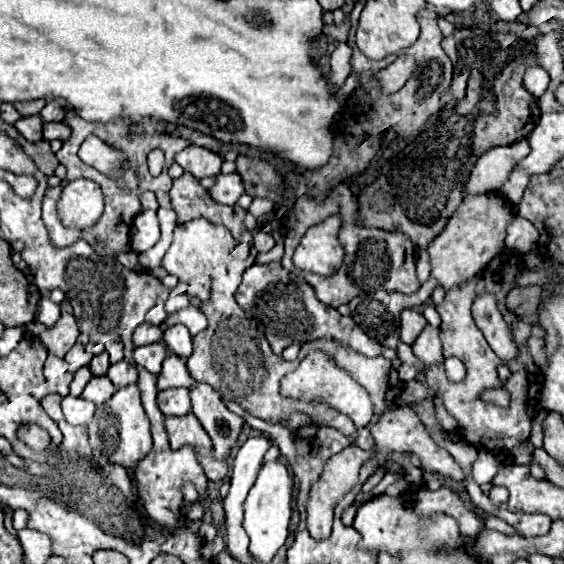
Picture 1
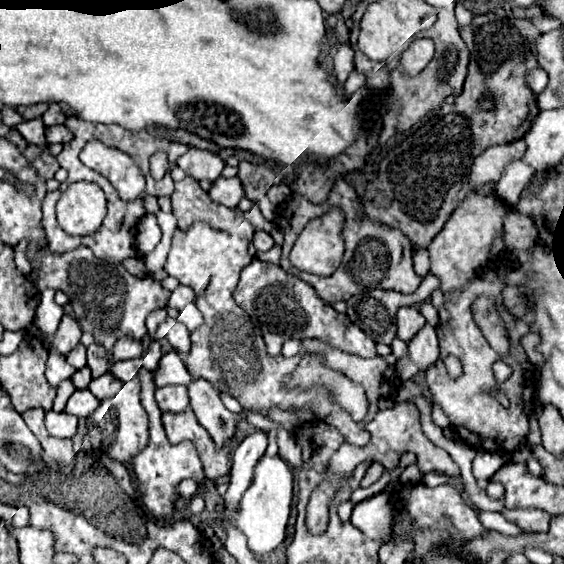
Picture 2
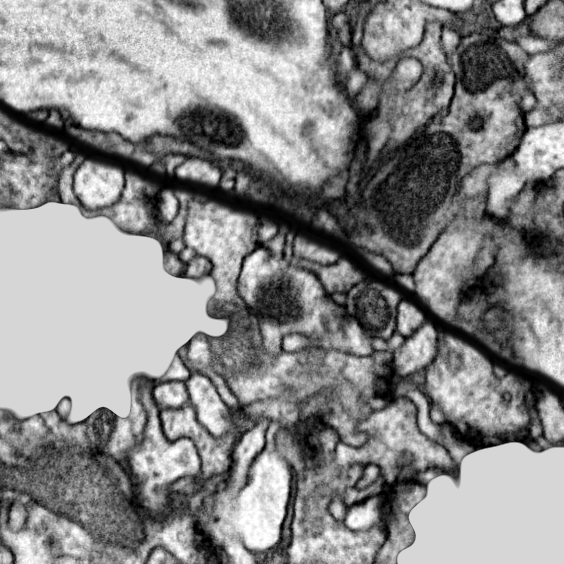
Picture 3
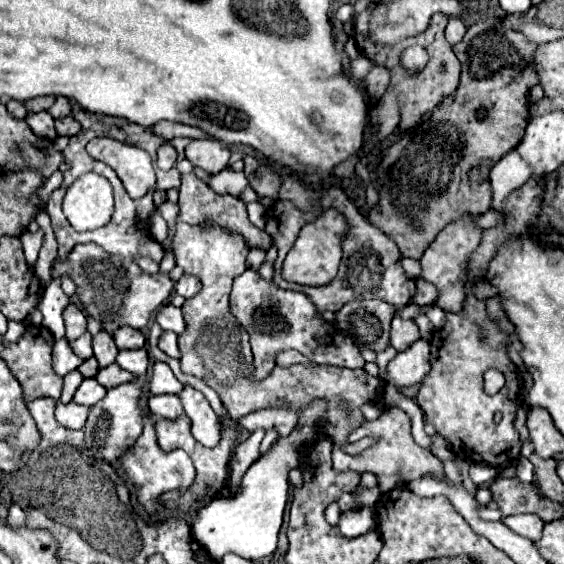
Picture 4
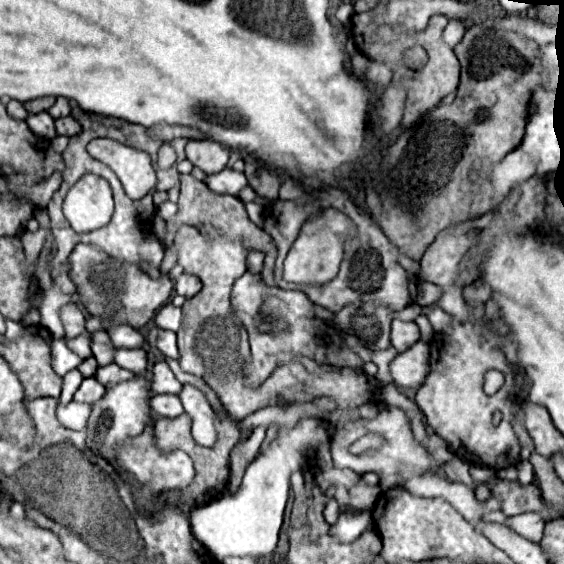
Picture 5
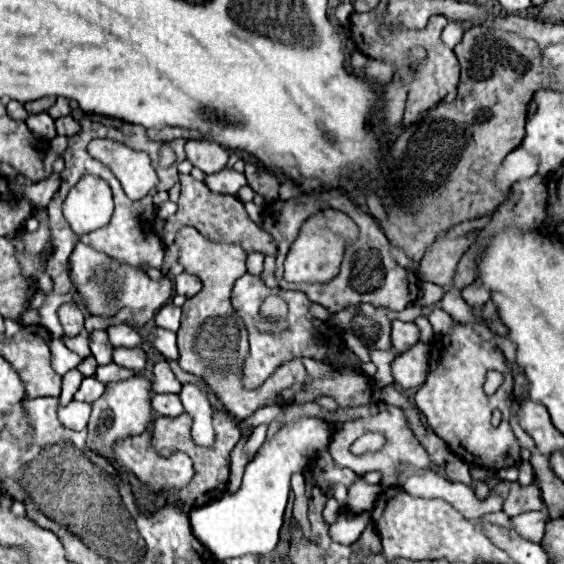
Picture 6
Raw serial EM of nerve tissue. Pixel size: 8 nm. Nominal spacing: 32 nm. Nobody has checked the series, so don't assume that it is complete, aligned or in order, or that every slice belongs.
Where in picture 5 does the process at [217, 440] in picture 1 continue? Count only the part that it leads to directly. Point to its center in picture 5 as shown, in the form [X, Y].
[195, 403]

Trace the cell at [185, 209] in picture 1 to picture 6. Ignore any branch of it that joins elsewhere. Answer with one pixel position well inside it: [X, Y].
[222, 218]

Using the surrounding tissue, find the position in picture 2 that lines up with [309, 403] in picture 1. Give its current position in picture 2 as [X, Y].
[308, 400]

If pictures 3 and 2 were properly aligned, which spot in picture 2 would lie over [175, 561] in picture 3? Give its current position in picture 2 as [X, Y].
[179, 560]

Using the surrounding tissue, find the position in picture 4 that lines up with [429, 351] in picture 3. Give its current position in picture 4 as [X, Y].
[422, 365]

